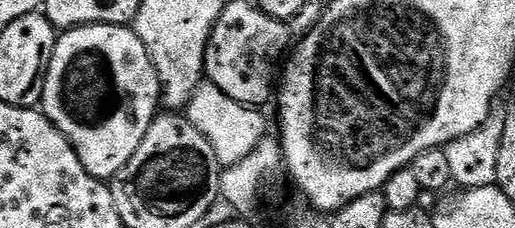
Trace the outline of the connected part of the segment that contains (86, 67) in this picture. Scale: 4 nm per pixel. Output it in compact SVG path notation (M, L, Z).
M99 23L93 27L76 27L57 38L54 57L46 73L42 110L71 141L82 165L94 178L111 181L128 164L138 145L142 145L142 137L146 137L155 121L161 103L158 73L131 26L115 27Z

